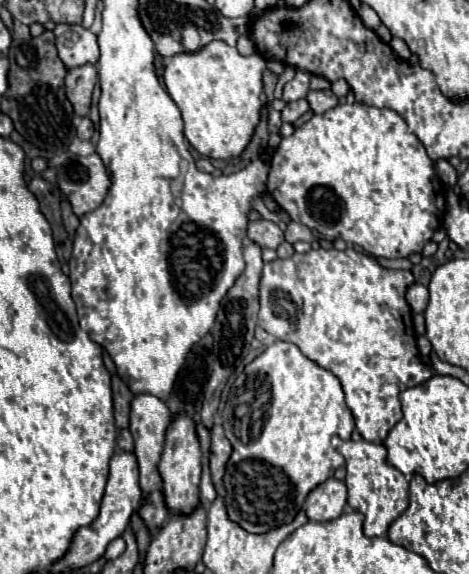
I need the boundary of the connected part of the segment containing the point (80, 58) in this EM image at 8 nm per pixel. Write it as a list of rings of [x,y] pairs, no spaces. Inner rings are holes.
[[[58,24],[54,30],[56,48],[66,68],[96,64],[100,58],[96,34],[78,24]]]

